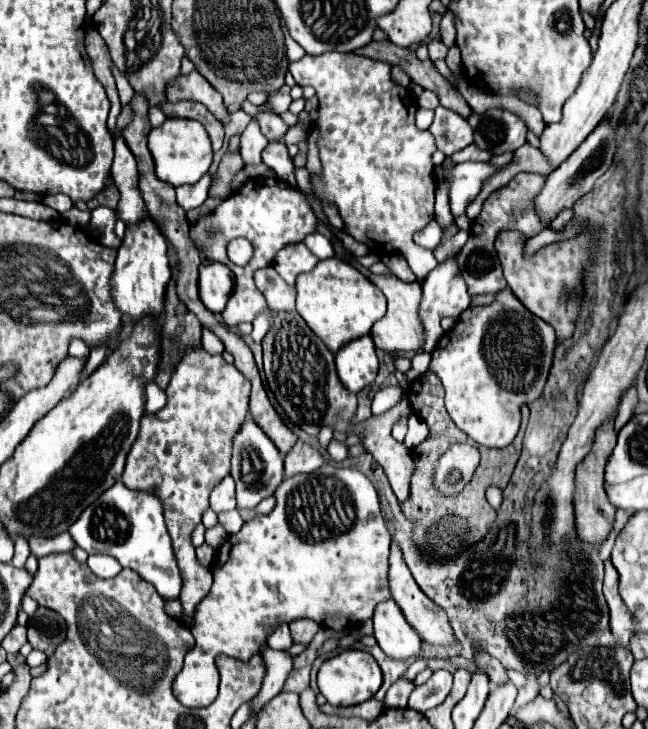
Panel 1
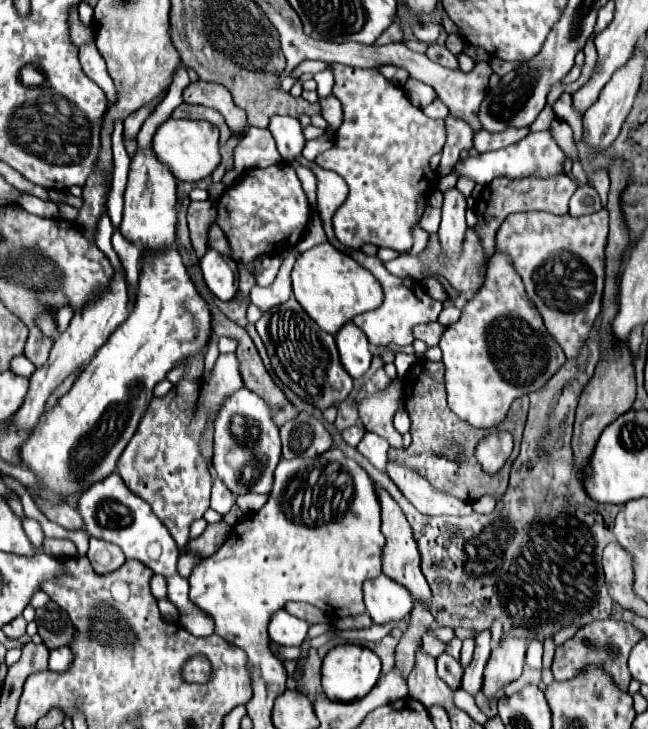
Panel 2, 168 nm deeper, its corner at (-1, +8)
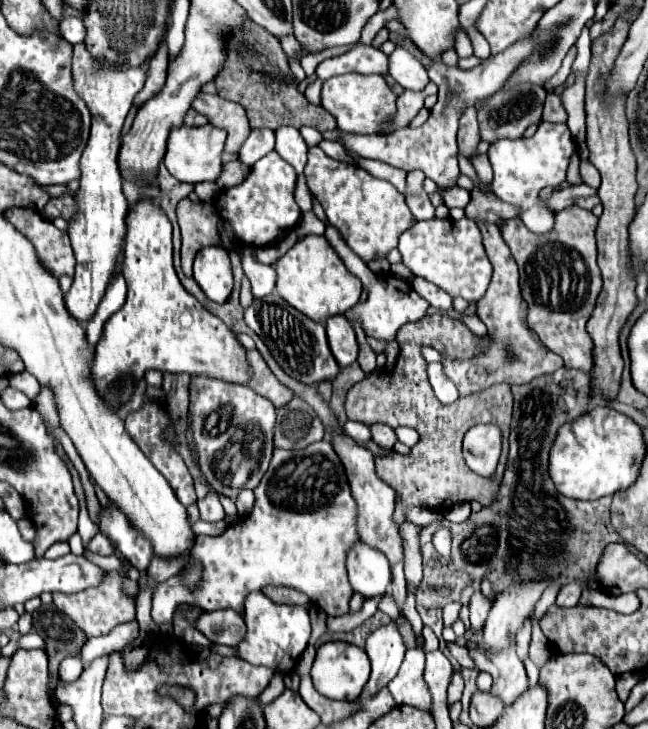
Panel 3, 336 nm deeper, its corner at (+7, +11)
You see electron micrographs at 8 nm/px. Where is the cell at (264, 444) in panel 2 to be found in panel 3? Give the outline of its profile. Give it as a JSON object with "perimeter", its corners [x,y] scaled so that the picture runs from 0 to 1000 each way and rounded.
{"perimeter":[[[293,520],[293,588],[306,635],[333,676],[364,682],[373,671],[392,671],[414,643],[420,627],[423,556],[380,528],[355,528],[340,520]]]}

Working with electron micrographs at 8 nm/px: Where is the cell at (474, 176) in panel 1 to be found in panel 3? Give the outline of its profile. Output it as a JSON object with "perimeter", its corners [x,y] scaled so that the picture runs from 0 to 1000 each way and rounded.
{"perimeter":[[[843,166],[830,171],[830,180],[818,191],[802,188],[802,191],[762,193],[753,204],[753,215],[762,232],[759,265],[769,273],[799,284],[799,298],[821,320],[846,320],[855,309],[855,292],[843,287],[830,265],[846,254],[852,257],[873,248],[877,224],[886,207],[889,207],[889,196],[880,185],[877,171],[858,171]]]}

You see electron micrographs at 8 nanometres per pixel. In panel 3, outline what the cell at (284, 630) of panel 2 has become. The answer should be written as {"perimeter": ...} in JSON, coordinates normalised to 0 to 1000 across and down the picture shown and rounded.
{"perimeter":[[[389,811],[377,822],[377,852],[380,871],[364,885],[364,901],[389,912],[407,912],[426,926],[448,926],[460,912],[463,896],[472,890],[478,877],[478,846],[475,835],[463,830],[432,830],[420,827],[404,811]]]}

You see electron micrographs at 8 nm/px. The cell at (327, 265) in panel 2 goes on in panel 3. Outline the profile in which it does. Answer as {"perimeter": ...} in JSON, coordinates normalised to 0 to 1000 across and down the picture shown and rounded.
{"perimeter":[[[500,322],[466,325],[438,353],[423,361],[426,369],[426,399],[454,424],[475,432],[488,443],[503,443],[506,435],[534,429],[556,413],[559,388],[552,380],[537,374],[525,353],[519,353],[512,336]]]}

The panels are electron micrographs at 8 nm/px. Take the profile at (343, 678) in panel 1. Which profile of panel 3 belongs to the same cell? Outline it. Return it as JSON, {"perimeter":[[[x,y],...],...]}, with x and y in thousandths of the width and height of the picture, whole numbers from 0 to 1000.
{"perimeter":[[[515,879],[515,882],[500,882],[488,893],[488,904],[481,912],[481,934],[491,951],[497,951],[506,959],[522,959],[522,962],[549,962],[571,929],[571,904],[568,898],[540,882],[531,879]]]}

